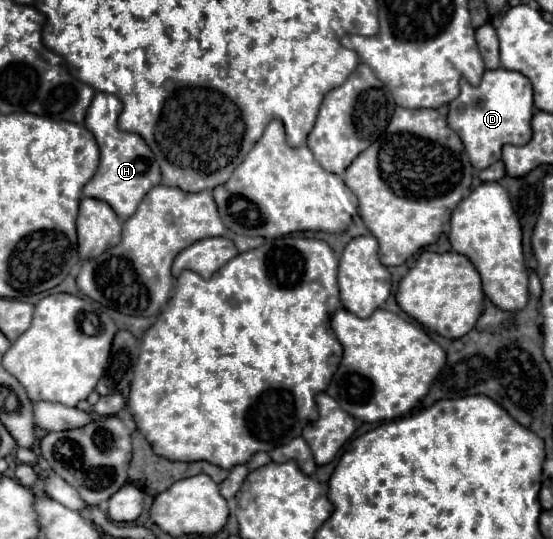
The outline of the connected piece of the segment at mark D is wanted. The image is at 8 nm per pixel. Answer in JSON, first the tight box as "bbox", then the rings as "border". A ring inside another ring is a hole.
{"bbox":[447,68,533,170],"border":[[[505,68],[487,70],[479,86],[471,86],[461,80],[461,94],[449,104],[447,122],[455,130],[467,150],[467,156],[475,170],[485,170],[501,160],[501,148],[505,144],[523,146],[531,140],[533,118],[533,86],[519,74]]]}

